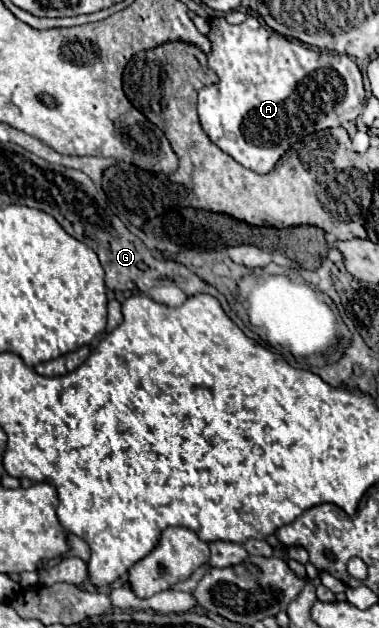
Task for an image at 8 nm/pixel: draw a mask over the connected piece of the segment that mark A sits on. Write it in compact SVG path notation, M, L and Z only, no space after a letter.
M223 16L211 18L209 32L211 52L207 54L209 68L219 76L219 84L199 90L199 120L205 134L223 152L233 156L245 168L267 174L283 152L299 138L341 126L355 120L363 112L363 82L357 64L345 54L329 54L323 50L311 50L303 44L291 42L275 30L263 26L257 18L249 16L243 24L227 24Z

